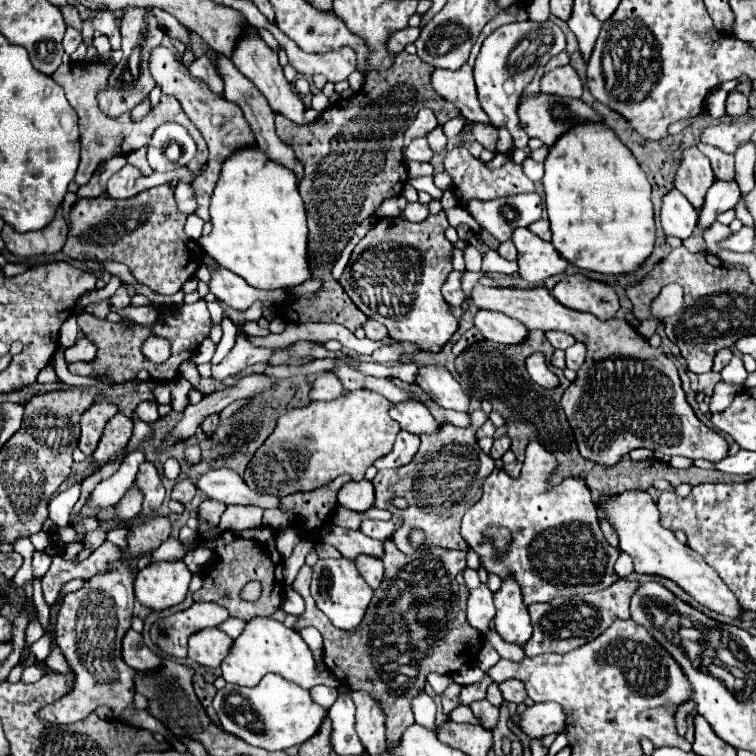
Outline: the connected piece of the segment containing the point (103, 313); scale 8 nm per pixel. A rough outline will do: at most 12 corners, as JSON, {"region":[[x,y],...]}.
{"region":[[109,300],[87,306],[87,312],[97,318],[107,318],[111,310]]}

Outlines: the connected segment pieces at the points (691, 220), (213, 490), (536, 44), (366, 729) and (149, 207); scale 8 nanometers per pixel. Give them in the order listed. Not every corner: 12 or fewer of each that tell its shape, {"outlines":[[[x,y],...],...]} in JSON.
{"outlines":[[[677,190],[665,194],[661,224],[667,236],[693,236],[697,210]],[[229,468],[195,482],[211,500],[277,508],[279,498],[251,490]],[[551,20],[513,22],[481,46],[475,84],[491,124],[527,146],[517,106],[565,50]],[[351,692],[361,744],[383,754],[385,712],[367,692]],[[171,184],[79,198],[63,252],[157,294],[203,264]]]}

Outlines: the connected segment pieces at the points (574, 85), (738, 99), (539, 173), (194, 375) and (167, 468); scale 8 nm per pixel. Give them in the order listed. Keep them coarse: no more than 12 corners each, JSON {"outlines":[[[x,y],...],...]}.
{"outlines":[[[571,64],[541,78],[541,92],[581,98],[583,84]],[[737,90],[727,96],[727,114],[743,116],[749,104]],[[527,158],[522,167],[533,182],[544,175],[544,164]],[[191,360],[179,366],[183,378],[199,390],[199,372]],[[174,458],[164,463],[163,478],[174,480],[179,476],[180,464]]]}

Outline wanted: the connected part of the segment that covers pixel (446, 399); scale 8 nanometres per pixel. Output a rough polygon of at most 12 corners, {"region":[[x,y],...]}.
{"region":[[443,366],[417,384],[443,408],[467,412],[469,394]]}

